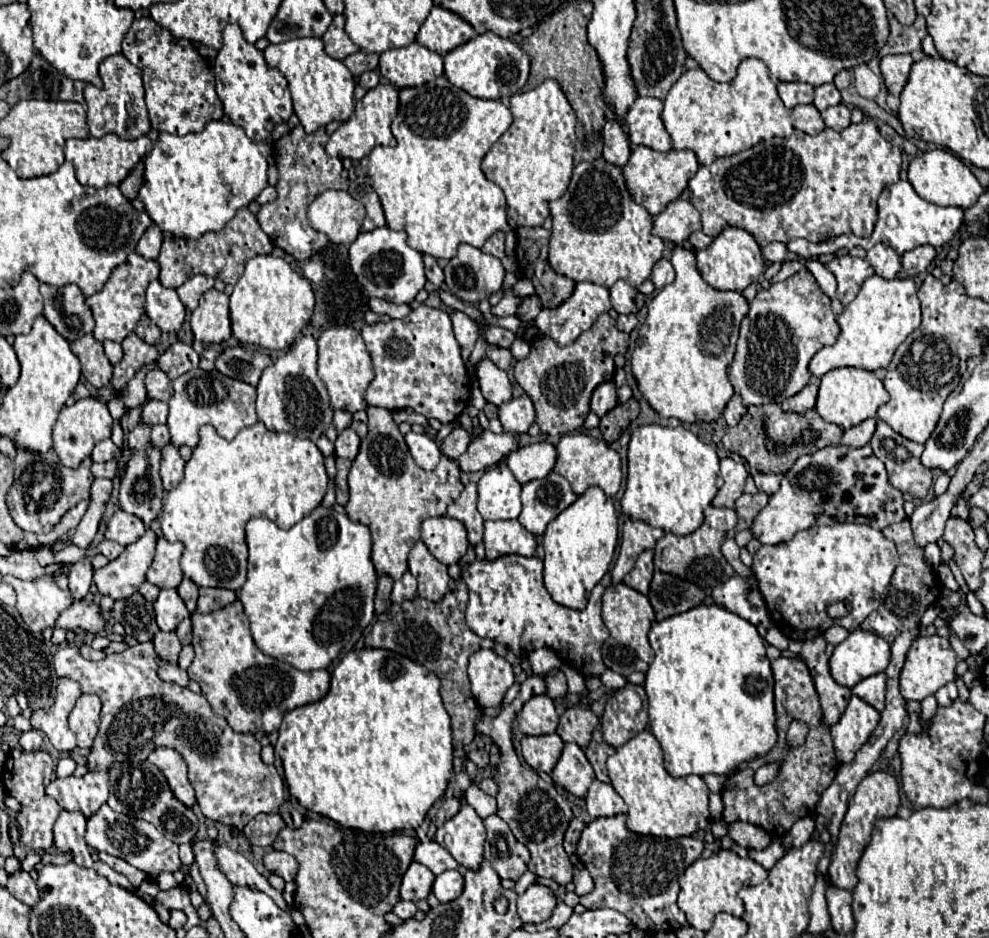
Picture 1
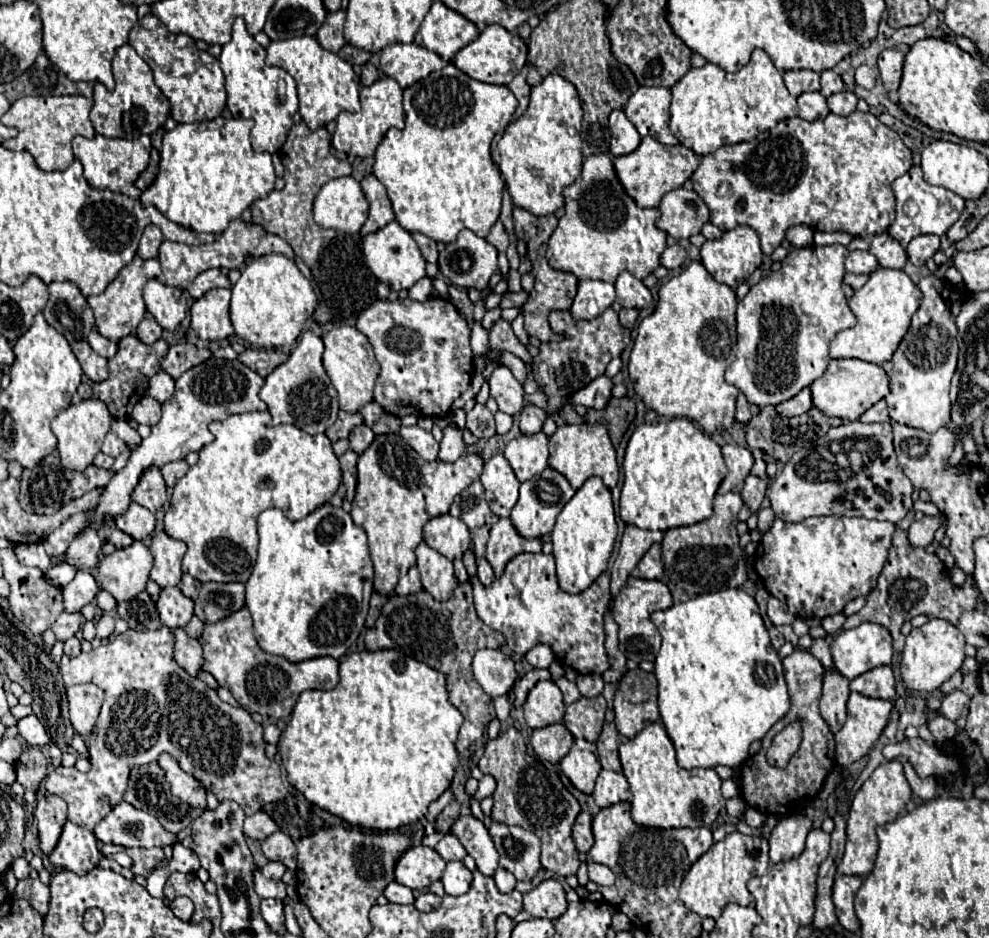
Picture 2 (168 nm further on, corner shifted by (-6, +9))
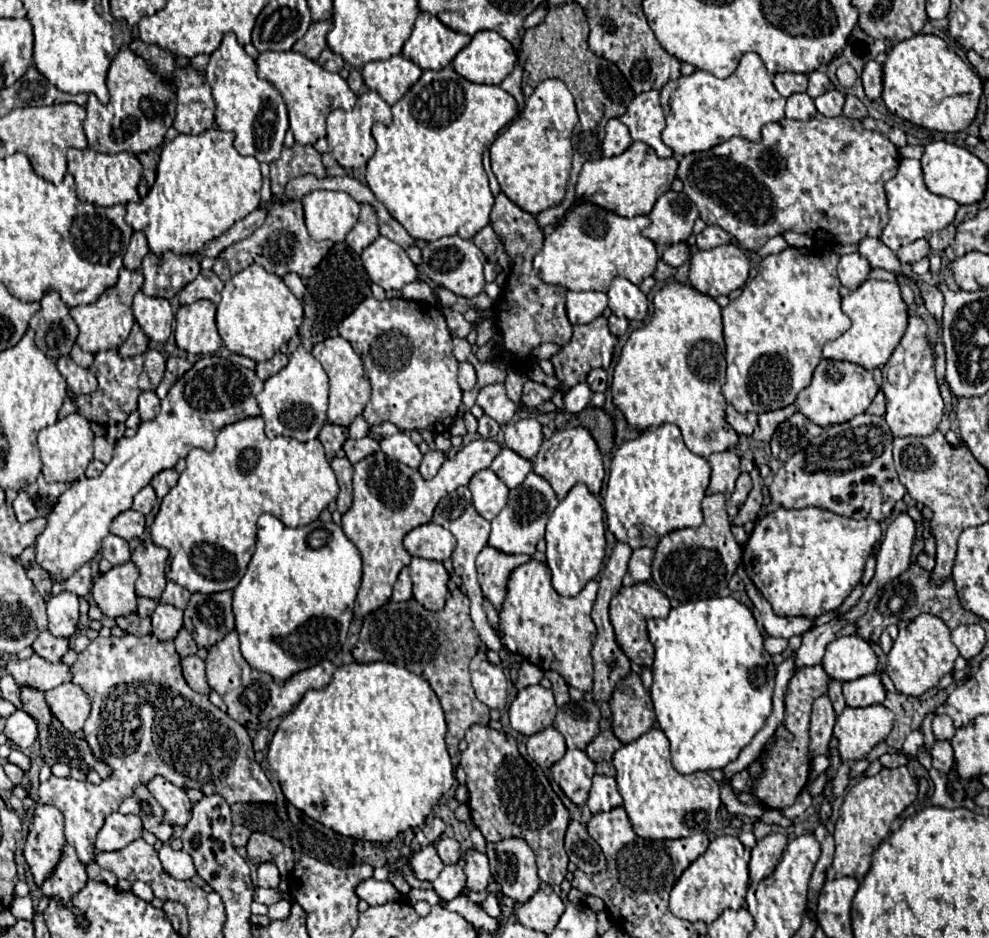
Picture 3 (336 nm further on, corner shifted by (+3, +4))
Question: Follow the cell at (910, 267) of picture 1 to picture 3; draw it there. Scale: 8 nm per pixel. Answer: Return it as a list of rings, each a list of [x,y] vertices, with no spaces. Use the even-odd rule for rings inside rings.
[[[918,239],[918,241],[914,241],[914,243],[908,243],[908,245],[900,247],[896,255],[898,255],[900,263],[904,263],[904,265],[912,265],[912,263],[920,261],[922,257],[926,257],[928,253],[930,253],[930,245],[928,245],[928,241],[926,241],[926,239]]]

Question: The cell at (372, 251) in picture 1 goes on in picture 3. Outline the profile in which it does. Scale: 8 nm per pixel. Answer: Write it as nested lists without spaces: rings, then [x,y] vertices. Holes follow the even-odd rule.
[[[382,235],[362,251],[362,263],[368,277],[386,291],[402,289],[418,279],[418,269],[406,251]]]

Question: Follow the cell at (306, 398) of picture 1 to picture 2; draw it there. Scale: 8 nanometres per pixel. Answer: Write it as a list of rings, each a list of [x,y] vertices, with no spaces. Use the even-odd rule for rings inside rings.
[[[303,332],[289,360],[277,366],[267,378],[259,392],[261,400],[269,406],[269,414],[273,416],[273,424],[293,424],[299,430],[315,436],[325,432],[337,418],[337,390],[333,388],[323,364],[323,340],[313,332]]]

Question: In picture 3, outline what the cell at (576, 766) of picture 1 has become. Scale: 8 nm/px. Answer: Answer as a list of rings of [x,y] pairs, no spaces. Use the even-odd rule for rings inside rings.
[[[568,749],[566,755],[552,765],[552,779],[562,787],[566,797],[582,807],[588,799],[588,791],[594,777],[594,763],[580,749]]]

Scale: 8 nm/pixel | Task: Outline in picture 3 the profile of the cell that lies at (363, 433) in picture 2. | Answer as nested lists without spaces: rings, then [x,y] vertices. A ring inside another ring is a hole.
[[[366,435],[362,439],[348,439],[344,443],[344,453],[350,459],[350,463],[358,463],[360,459],[376,453],[378,449],[380,449],[380,443],[370,435]]]

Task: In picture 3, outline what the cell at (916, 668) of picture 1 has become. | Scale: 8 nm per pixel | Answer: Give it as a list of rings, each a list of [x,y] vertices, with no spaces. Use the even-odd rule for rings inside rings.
[[[922,613],[908,627],[900,629],[898,639],[892,645],[886,661],[886,673],[890,675],[898,693],[920,697],[928,689],[936,687],[940,679],[954,669],[954,661],[958,657],[956,645],[950,641],[950,629],[942,619]]]

